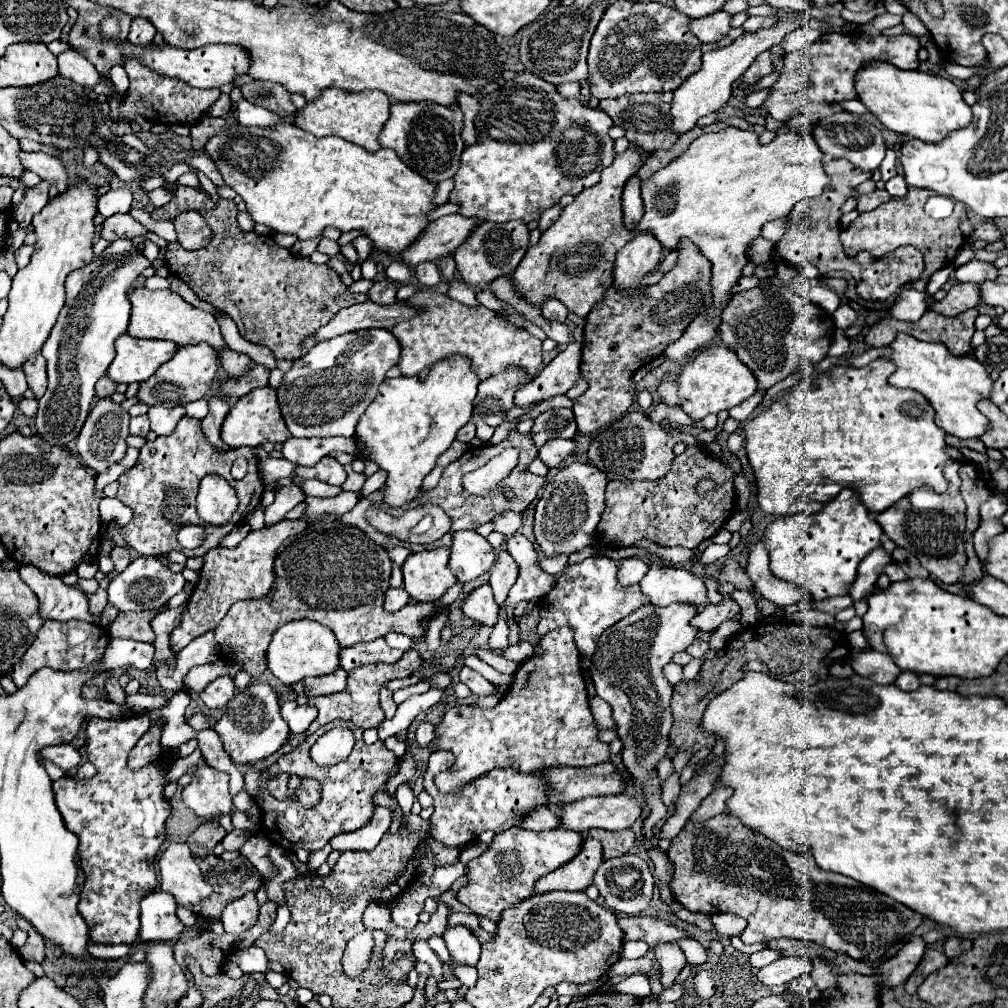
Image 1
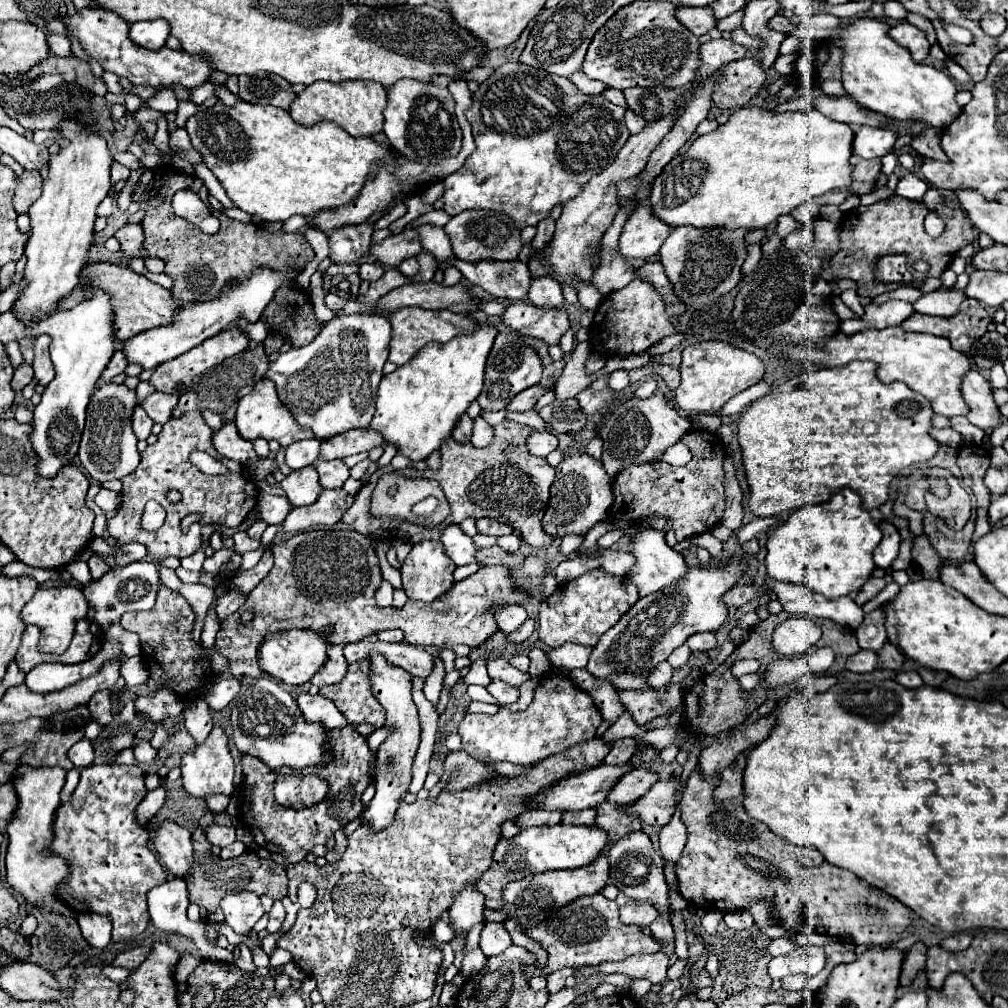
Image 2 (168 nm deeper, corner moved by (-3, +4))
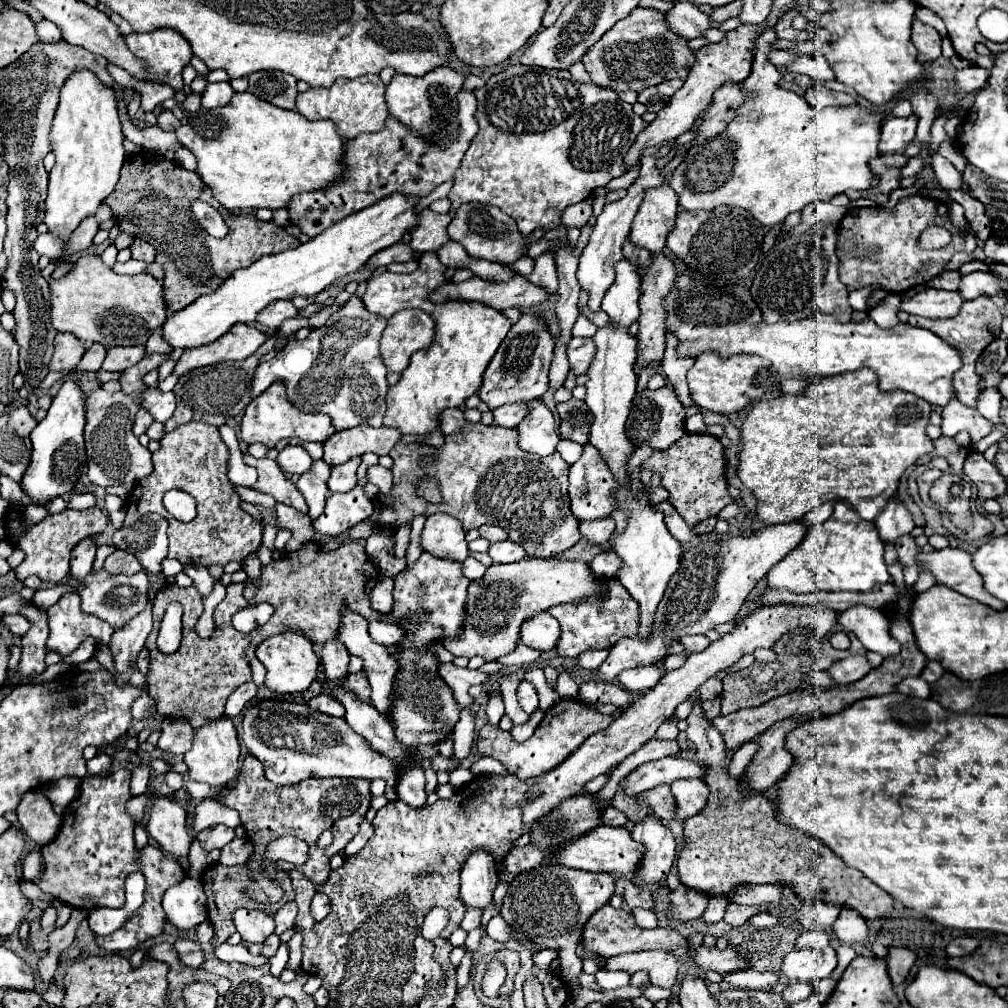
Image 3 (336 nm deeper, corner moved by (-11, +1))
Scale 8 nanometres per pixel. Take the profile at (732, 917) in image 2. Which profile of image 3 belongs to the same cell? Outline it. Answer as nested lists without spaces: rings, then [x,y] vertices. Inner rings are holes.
[[[763,912],[755,915],[749,919],[749,923],[759,928],[770,927],[777,925],[777,923],[782,922],[784,919],[776,914],[770,912]]]

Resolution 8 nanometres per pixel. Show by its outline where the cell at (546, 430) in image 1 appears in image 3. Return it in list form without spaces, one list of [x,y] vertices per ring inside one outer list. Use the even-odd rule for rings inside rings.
[[[571,399],[567,403],[559,403],[557,413],[561,417],[561,437],[585,445],[589,441],[589,429],[593,423],[593,413],[585,405],[585,401]]]

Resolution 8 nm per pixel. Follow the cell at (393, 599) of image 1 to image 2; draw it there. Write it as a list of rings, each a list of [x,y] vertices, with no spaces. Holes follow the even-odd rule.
[[[383,580],[381,586],[375,592],[375,600],[377,600],[377,606],[391,606],[391,602],[393,602],[393,586]]]

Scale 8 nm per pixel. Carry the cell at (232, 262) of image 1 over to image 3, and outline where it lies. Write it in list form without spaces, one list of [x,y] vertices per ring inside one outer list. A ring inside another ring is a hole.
[[[143,151],[125,161],[115,191],[105,199],[105,205],[111,207],[113,215],[117,213],[121,231],[145,239],[157,249],[157,261],[165,267],[163,289],[169,311],[181,311],[197,297],[215,291],[225,279],[229,279],[233,271],[249,267],[259,257],[301,245],[297,237],[293,241],[293,235],[275,223],[257,221],[251,213],[233,215],[223,207],[221,211],[227,215],[225,219],[229,233],[225,239],[213,239],[203,229],[199,229],[187,205],[189,199],[203,197],[209,201],[209,195],[203,195],[203,181],[197,173],[183,169],[177,165],[177,161]]]

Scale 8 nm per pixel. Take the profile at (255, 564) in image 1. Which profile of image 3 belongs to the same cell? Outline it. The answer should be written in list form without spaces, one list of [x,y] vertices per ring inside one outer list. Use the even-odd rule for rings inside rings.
[[[365,453],[361,457],[361,461],[363,463],[360,463],[357,469],[359,480],[357,489],[353,489],[349,493],[333,493],[327,499],[327,507],[321,513],[321,517],[311,521],[311,525],[317,533],[337,537],[373,513],[373,503],[371,503],[371,499],[365,497],[362,486],[367,480],[367,469],[378,464],[379,456],[375,453]]]

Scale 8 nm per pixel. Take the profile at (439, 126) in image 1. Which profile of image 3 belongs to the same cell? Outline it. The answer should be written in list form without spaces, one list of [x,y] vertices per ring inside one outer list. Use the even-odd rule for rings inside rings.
[[[449,67],[433,69],[425,77],[409,77],[409,75],[393,75],[387,85],[387,105],[393,119],[409,127],[427,143],[447,149],[453,141],[459,139],[459,123],[457,123],[457,93],[461,91],[465,81],[463,73],[457,73]]]

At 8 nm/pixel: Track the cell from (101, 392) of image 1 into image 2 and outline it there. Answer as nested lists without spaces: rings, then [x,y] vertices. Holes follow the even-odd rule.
[[[117,348],[117,352],[111,356],[111,360],[109,360],[109,364],[107,364],[105,372],[103,372],[103,378],[109,382],[113,376],[121,374],[121,372],[125,370],[125,366],[127,366],[127,360],[125,360],[125,352],[121,352],[121,350]]]

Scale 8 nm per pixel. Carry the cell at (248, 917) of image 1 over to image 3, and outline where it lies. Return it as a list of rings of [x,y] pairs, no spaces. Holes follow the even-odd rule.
[[[237,909],[233,913],[233,923],[241,937],[251,943],[263,943],[275,929],[273,917],[263,913],[261,909]]]

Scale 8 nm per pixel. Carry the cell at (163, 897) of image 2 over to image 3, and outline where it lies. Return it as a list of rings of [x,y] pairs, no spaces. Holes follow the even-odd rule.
[[[185,877],[181,883],[169,887],[163,895],[163,911],[171,925],[189,931],[207,919],[205,893],[201,881]]]

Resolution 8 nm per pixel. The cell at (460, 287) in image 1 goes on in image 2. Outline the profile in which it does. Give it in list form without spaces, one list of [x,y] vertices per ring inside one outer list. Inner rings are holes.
[[[481,300],[481,310],[487,314],[487,316],[497,316],[497,318],[501,318],[503,316],[503,312],[505,312],[505,304],[501,304],[501,302],[495,302],[495,300]]]

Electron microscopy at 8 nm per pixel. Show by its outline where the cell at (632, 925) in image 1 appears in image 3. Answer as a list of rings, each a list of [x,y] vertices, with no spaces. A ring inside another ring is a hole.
[[[617,879],[617,885],[615,885],[615,893],[623,895],[625,897],[625,903],[629,905],[629,909],[655,909],[655,901],[651,897],[651,893],[643,887],[637,887],[631,879]]]

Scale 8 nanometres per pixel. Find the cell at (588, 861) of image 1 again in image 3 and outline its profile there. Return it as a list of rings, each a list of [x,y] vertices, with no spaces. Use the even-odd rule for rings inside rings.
[[[541,865],[533,871],[525,871],[513,879],[507,889],[501,917],[519,933],[529,937],[529,941],[547,945],[561,953],[563,963],[563,977],[577,983],[577,973],[581,971],[581,959],[577,957],[575,949],[581,937],[581,927],[597,909],[601,909],[615,893],[617,877],[611,873],[587,873],[557,865]]]

